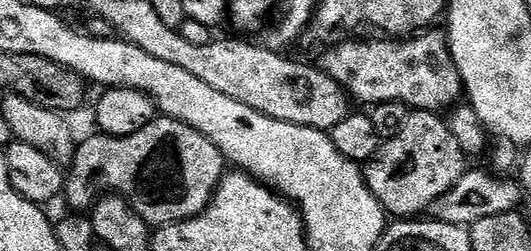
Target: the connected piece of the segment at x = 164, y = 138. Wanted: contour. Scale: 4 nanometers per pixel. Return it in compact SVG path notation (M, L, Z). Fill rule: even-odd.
M157 116L142 131L134 131L129 137L108 137L105 133L97 132L96 137L88 137L79 142L76 154L66 173L66 184L62 194L63 200L68 200L69 210L88 211L105 196L106 190L119 195L132 206L133 211L142 215L149 227L175 225L177 221L188 221L191 217L207 209L220 182L226 176L224 156L194 127L176 121L172 117Z

